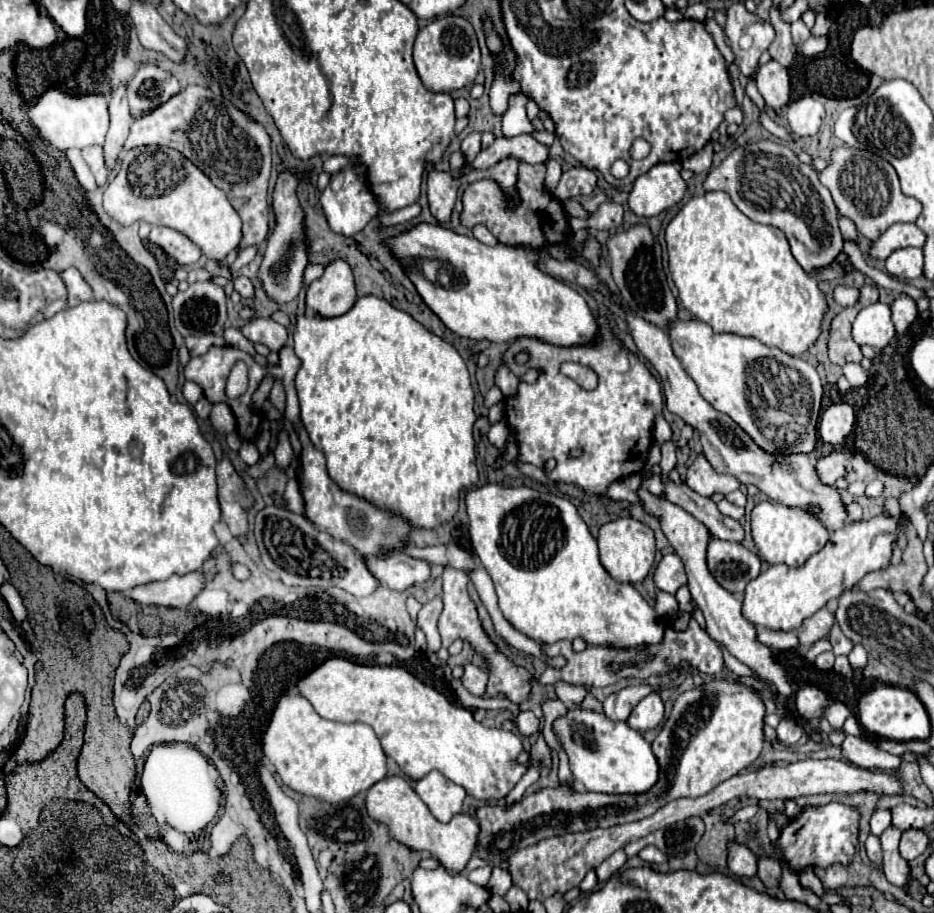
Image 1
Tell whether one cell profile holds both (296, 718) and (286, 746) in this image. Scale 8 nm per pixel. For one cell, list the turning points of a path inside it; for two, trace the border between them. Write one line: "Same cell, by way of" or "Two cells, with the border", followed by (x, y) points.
Same cell, by way of (290, 733)

